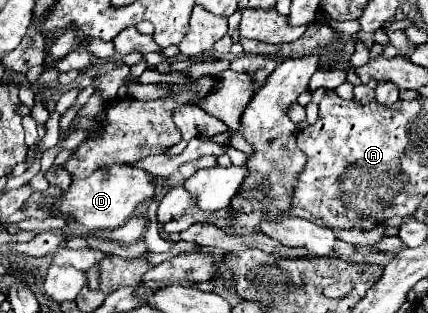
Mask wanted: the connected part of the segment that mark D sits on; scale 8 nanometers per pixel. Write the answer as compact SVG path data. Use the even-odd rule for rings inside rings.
M105 165L99 167L91 177L83 181L73 181L69 189L63 193L59 187L49 187L45 193L33 193L33 197L27 201L27 207L23 209L27 219L49 219L53 215L65 217L75 215L77 221L95 231L95 229L117 229L121 227L129 215L145 201L155 197L155 177L139 167L131 165Z

